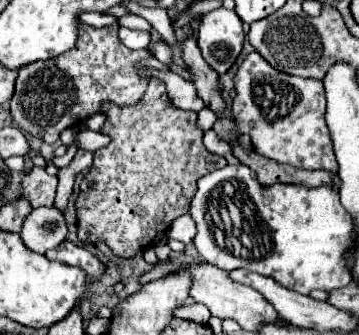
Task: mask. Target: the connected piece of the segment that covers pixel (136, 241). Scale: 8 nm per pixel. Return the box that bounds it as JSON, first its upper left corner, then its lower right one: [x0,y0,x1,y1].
[77,79,227,259]

